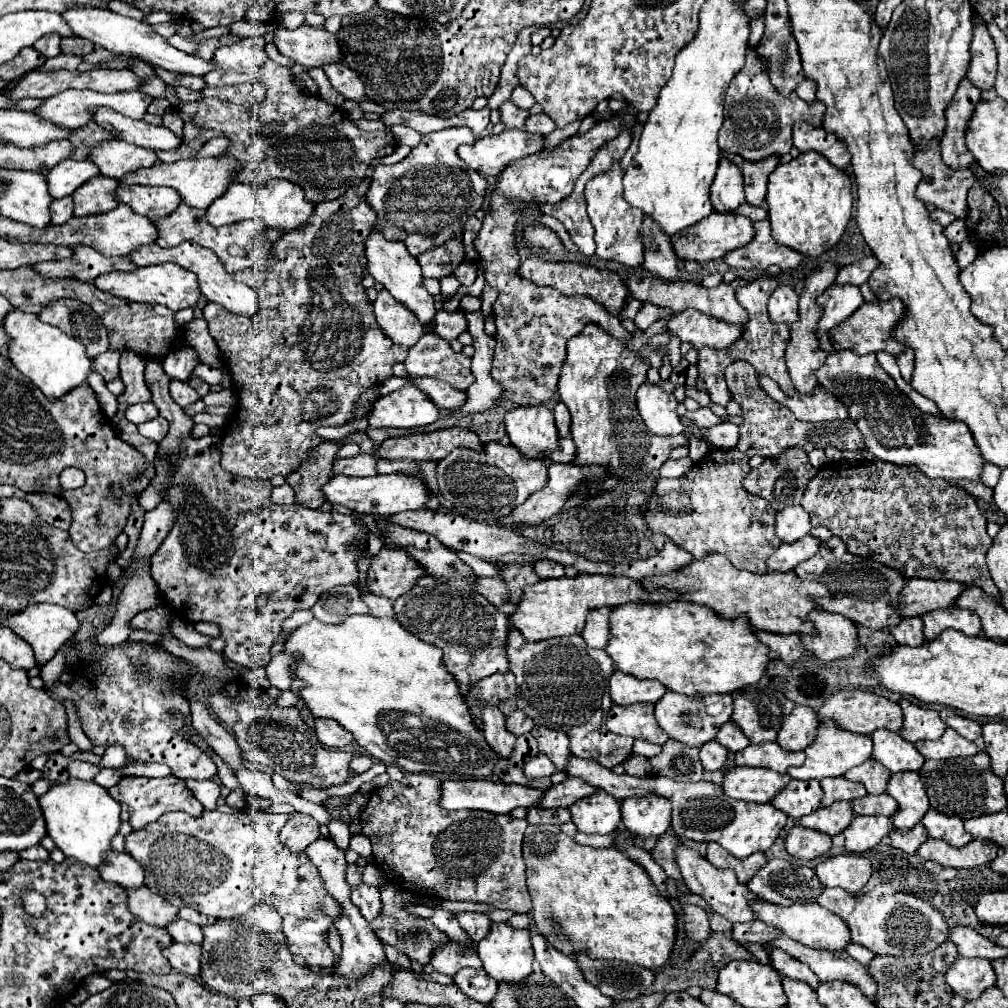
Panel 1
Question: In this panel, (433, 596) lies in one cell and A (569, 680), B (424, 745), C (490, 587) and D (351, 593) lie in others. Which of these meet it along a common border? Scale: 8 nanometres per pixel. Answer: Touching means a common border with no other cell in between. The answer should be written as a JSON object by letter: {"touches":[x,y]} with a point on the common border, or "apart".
{"A":{"touches":[506,650]},"B":{"touches":[432,645]},"C":{"touches":[487,599]},"D":"apart"}

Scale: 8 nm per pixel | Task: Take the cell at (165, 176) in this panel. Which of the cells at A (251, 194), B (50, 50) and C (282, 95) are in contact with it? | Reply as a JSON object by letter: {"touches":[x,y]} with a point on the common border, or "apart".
{"A":{"touches":[220,195]},"B":"apart","C":{"touches":[235,165]}}

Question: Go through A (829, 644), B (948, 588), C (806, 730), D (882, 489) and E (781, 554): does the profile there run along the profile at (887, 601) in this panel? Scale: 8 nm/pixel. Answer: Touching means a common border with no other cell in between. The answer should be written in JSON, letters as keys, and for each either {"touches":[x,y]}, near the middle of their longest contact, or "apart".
{"A":{"touches":[837,613]},"B":{"touches":[899,599]},"C":"apart","D":{"touches":[867,557]},"E":{"touches":[808,559]}}

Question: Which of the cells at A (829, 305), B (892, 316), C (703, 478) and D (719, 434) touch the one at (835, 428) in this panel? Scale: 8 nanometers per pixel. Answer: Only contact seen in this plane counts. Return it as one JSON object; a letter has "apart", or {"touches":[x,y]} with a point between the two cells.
{"A":"apart","B":"apart","C":{"touches":[743,451]},"D":{"touches":[738,438]}}

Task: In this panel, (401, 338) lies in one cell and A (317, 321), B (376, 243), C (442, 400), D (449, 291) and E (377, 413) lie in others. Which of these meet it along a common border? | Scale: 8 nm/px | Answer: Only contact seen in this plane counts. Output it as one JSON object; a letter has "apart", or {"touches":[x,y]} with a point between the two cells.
{"A":{"touches":[383,331]},"B":{"touches":[404,305]},"C":"apart","D":"apart","E":"apart"}

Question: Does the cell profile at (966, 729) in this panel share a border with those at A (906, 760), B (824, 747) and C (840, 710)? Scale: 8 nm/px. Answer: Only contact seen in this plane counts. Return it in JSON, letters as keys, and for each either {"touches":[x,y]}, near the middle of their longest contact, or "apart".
{"A":"apart","B":"apart","C":"apart"}

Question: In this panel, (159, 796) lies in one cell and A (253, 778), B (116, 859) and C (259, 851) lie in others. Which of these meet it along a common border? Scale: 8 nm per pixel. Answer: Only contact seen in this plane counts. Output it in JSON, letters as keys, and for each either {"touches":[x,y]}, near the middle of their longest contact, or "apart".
{"A":"apart","B":"apart","C":{"touches":[165,813]}}

